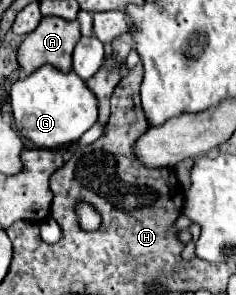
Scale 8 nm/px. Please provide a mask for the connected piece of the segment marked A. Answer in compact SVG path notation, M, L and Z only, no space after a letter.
M47 16L39 26L29 32L17 52L17 62L25 74L35 72L37 68L51 64L61 72L71 70L71 54L81 38L79 22Z

